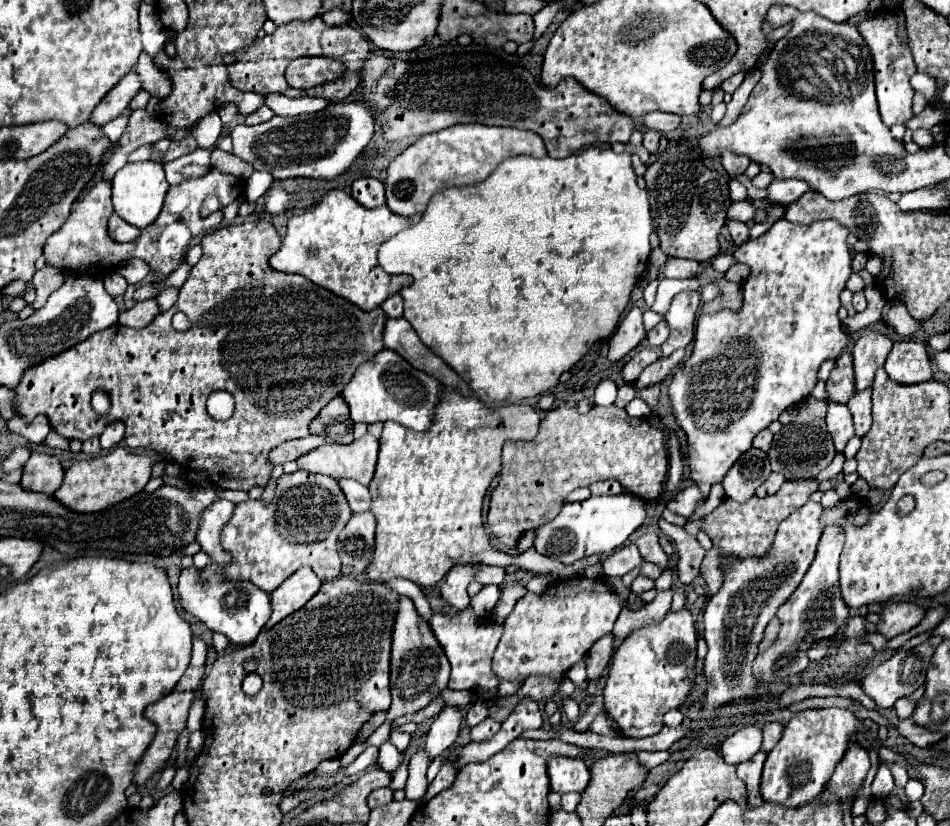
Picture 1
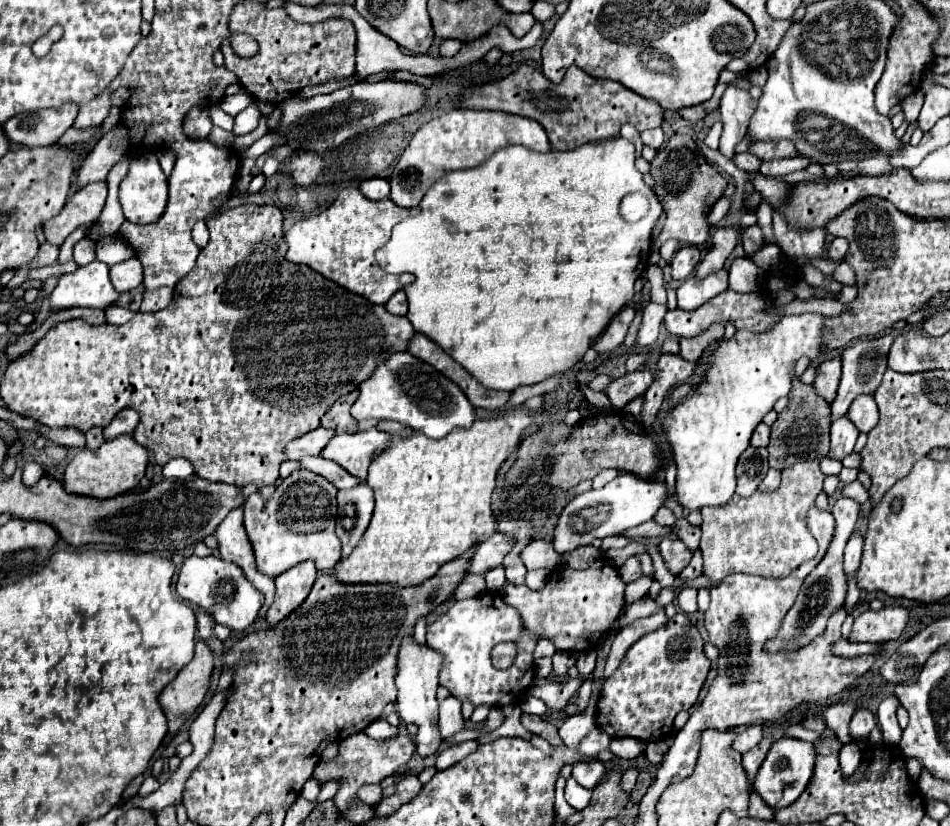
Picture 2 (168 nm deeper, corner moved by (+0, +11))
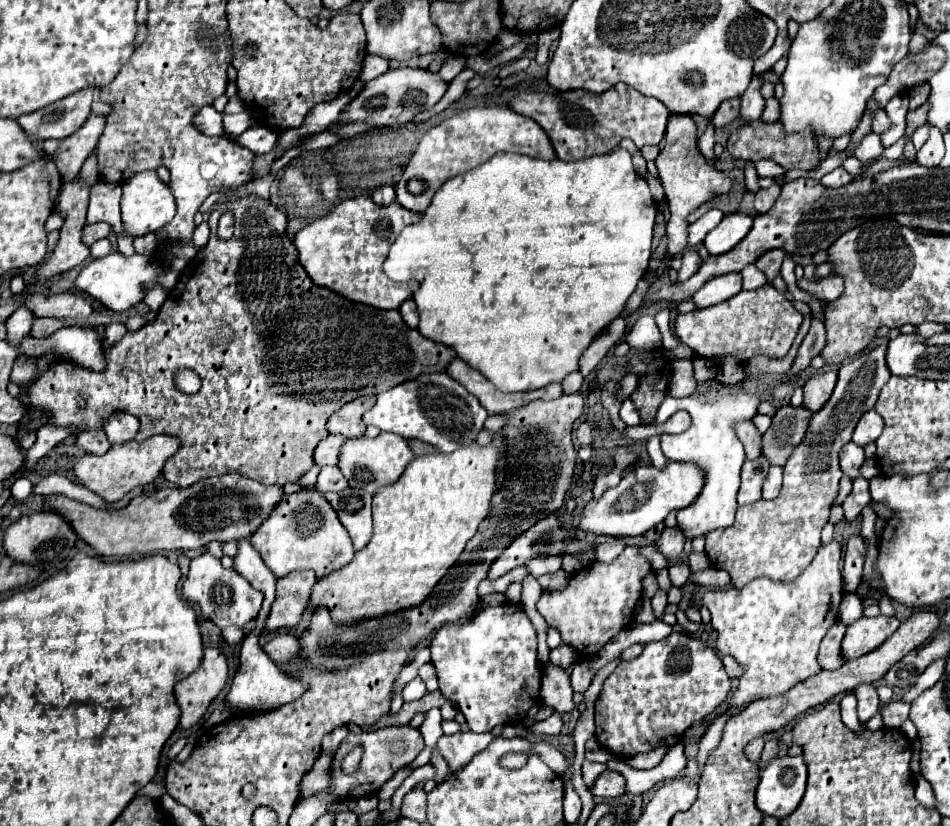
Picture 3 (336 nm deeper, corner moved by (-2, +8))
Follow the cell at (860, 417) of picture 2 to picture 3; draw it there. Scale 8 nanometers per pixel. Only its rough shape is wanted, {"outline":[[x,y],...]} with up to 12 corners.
{"outline":[[868,410],[856,424],[852,442],[864,446],[884,430],[876,410]]}

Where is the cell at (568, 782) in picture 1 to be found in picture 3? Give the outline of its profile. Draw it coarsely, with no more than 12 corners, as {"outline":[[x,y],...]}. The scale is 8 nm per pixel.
{"outline":[[604,770],[590,792],[600,798],[622,796],[624,778]]}

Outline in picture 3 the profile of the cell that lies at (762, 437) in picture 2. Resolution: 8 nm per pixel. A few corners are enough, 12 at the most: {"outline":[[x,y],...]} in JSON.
{"outline":[[752,422],[738,424],[748,460],[758,458],[762,434]]}

